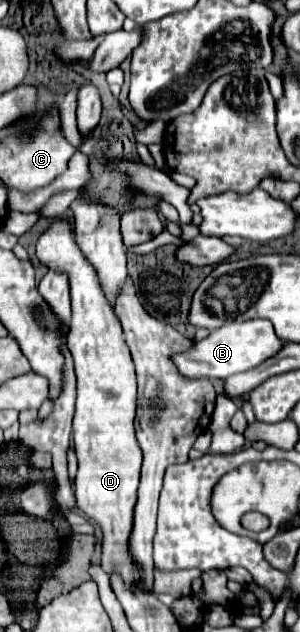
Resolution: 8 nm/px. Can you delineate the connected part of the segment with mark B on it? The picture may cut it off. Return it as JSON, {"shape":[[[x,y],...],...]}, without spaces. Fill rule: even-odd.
{"shape":[[[251,319],[243,323],[231,323],[227,327],[221,327],[219,331],[213,331],[209,337],[195,343],[191,349],[179,355],[171,355],[171,361],[185,379],[225,379],[229,375],[257,367],[265,359],[273,357],[281,347],[283,341],[277,339],[271,321]]]}

